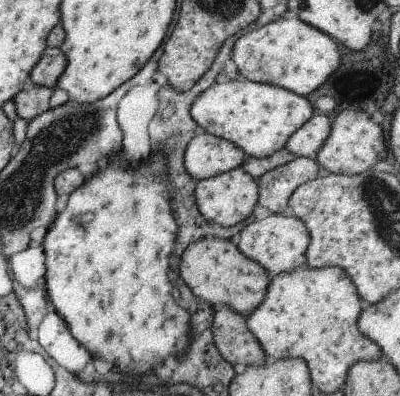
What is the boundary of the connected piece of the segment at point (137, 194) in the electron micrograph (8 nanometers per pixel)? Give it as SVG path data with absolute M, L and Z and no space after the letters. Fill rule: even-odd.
M151 152L149 157L142 162L139 162L134 169L130 169L132 166L125 166L124 169L116 167L114 163L110 163L106 169L102 169L100 173L96 173L94 177L90 177L80 189L76 189L74 193L69 193L68 203L66 203L66 209L53 219L48 224L49 231L43 237L41 246L45 255L45 283L47 289L47 297L50 299L54 311L58 317L64 320L67 328L70 330L72 337L80 344L88 353L92 353L92 357L96 355L98 359L102 361L108 361L114 365L114 369L118 369L118 373L128 373L128 375L144 375L148 371L152 371L152 367L160 365L166 357L170 365L172 358L180 358L184 356L189 350L191 345L191 330L190 317L188 317L188 311L184 311L182 307L178 307L174 303L174 297L172 297L172 285L166 277L168 273L168 257L170 257L170 251L172 251L172 243L176 239L177 223L173 216L173 211L170 210L170 184L171 181L167 177L165 169L166 160L161 152Z

